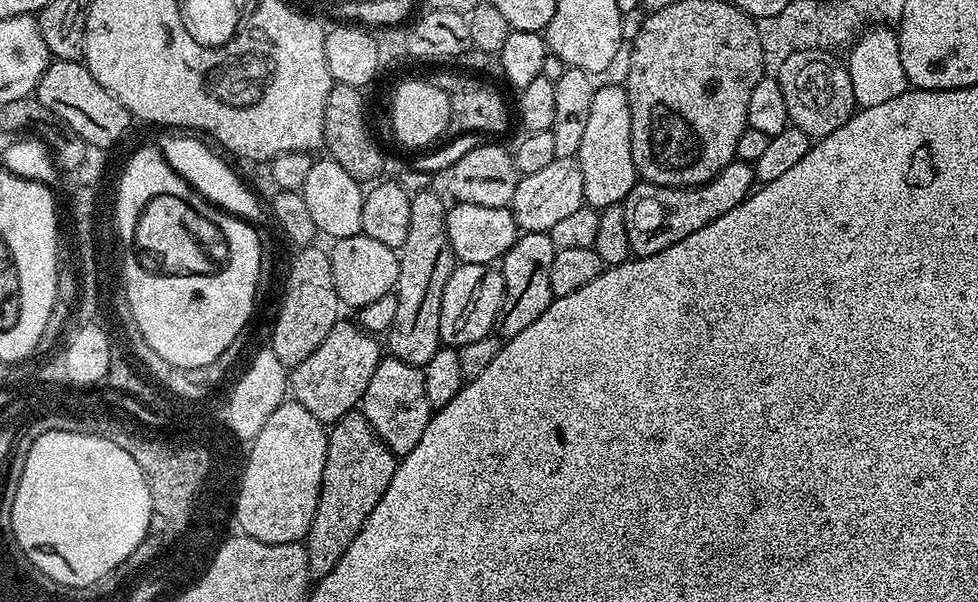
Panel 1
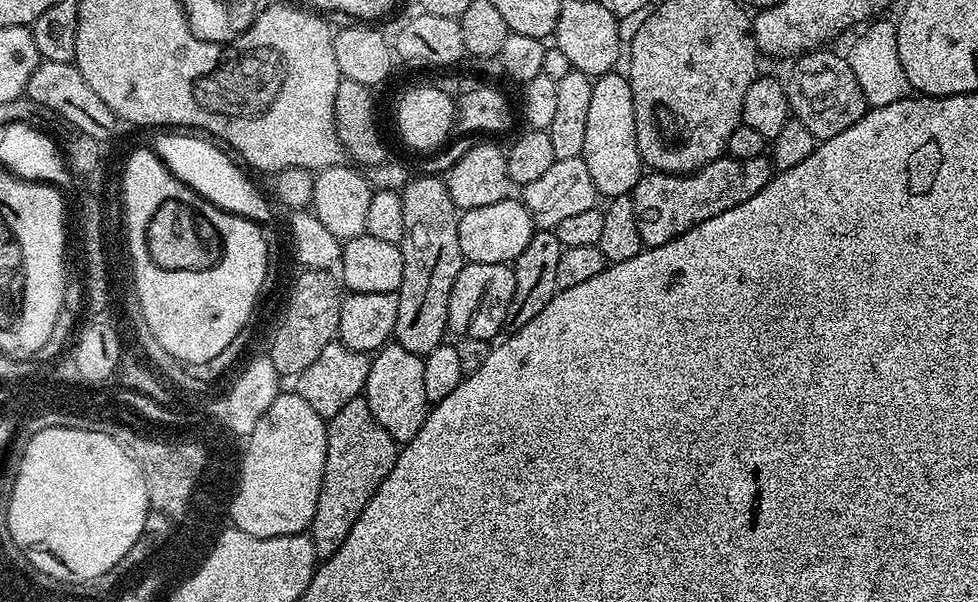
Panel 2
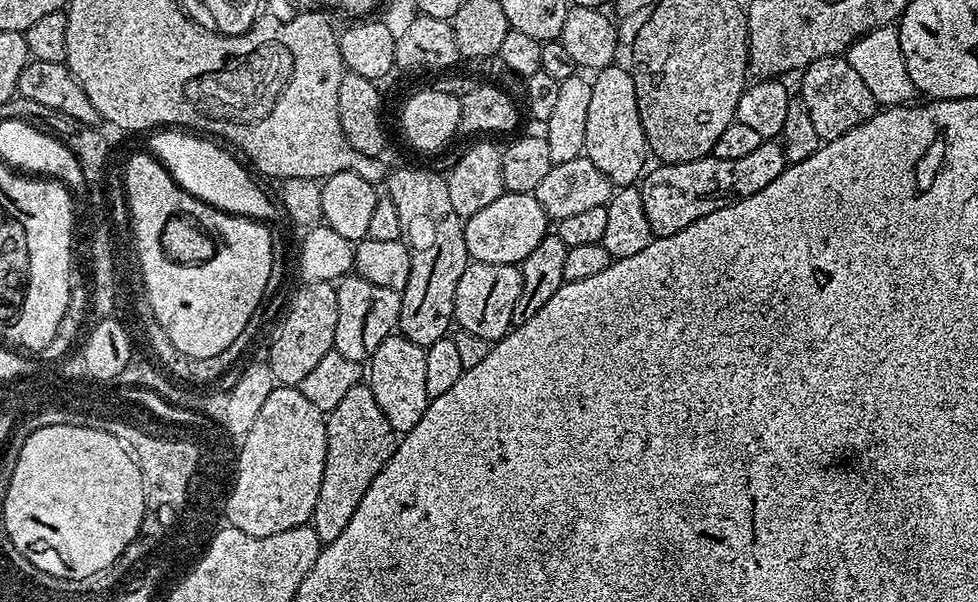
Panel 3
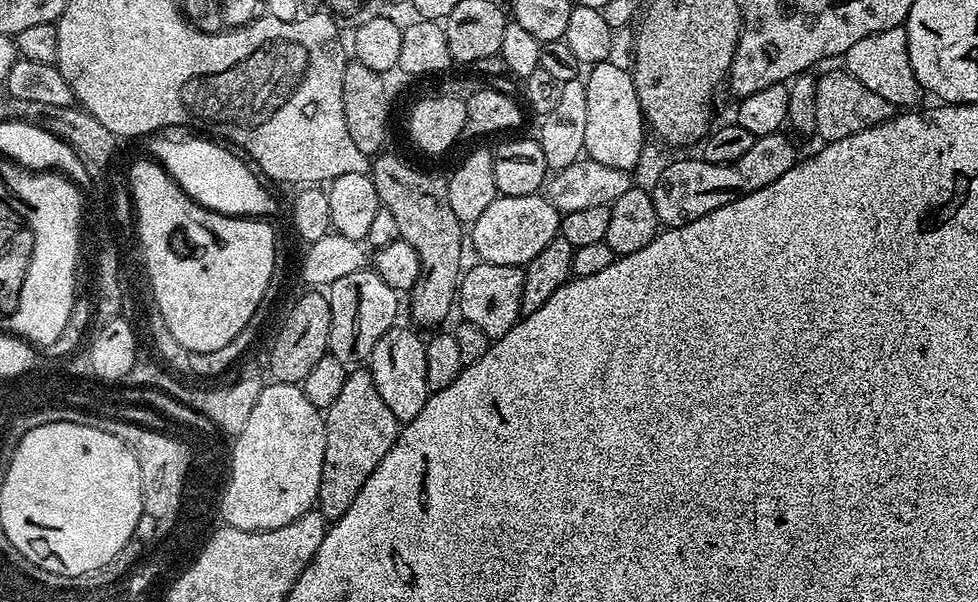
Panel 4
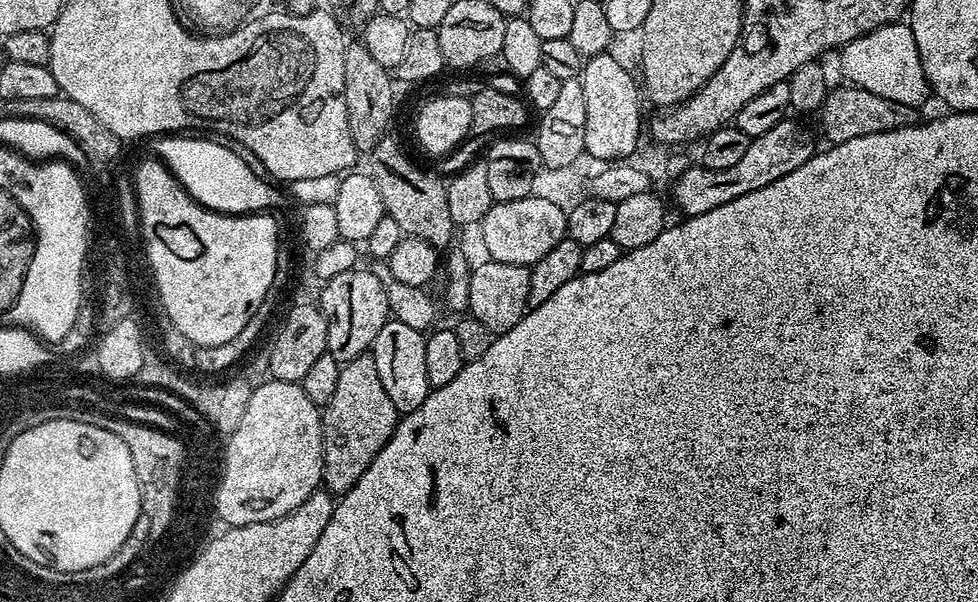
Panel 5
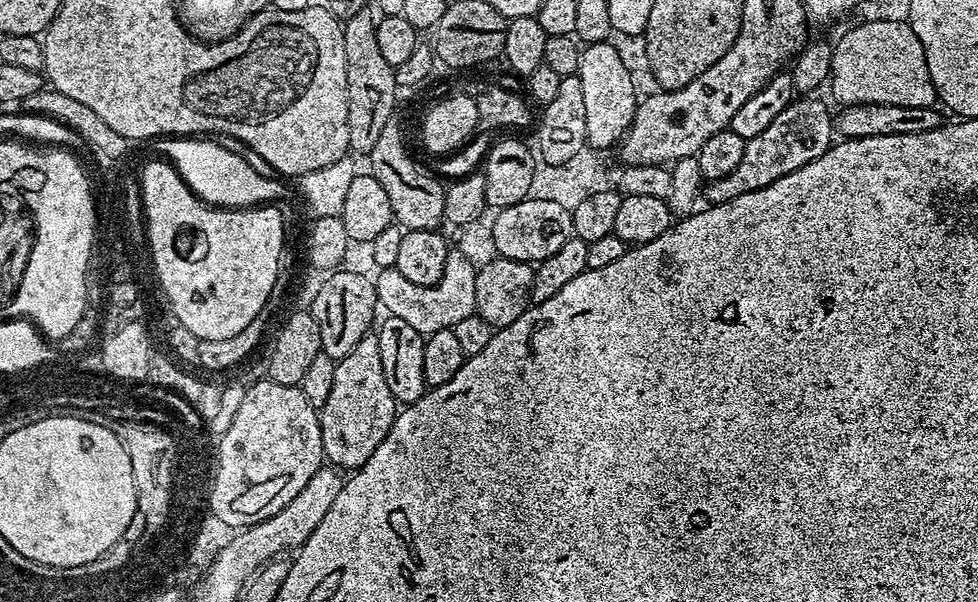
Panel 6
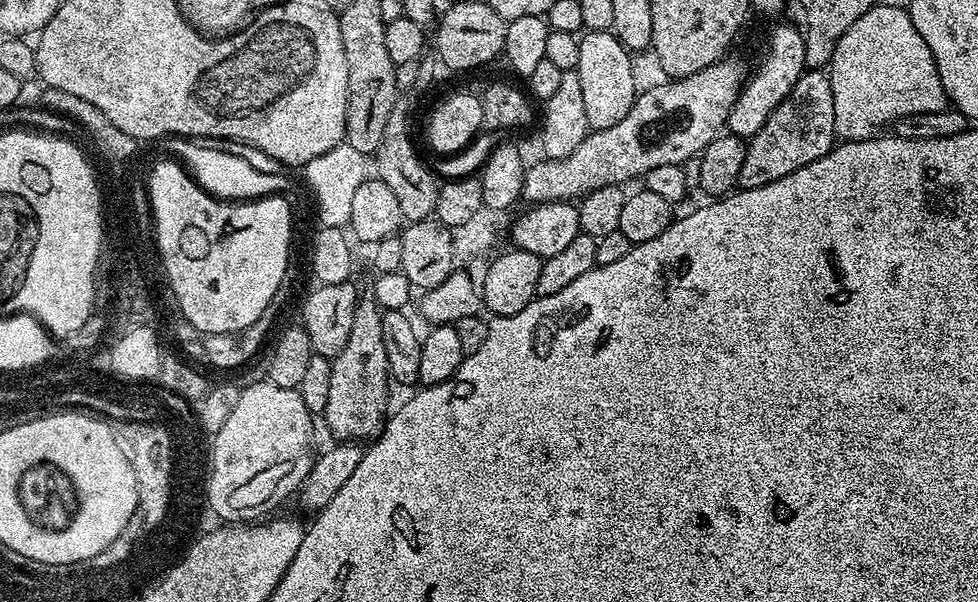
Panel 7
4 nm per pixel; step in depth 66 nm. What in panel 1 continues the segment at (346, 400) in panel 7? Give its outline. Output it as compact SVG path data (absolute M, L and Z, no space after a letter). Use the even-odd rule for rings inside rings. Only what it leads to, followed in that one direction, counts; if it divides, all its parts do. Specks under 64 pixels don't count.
M360 410L348 412L331 425L327 433L326 466L322 470L318 506L306 537L308 574L312 578L330 574L338 558L346 554L350 542L354 542L358 530L362 530L382 494L386 494L386 486L390 486L398 463L398 457L371 428Z

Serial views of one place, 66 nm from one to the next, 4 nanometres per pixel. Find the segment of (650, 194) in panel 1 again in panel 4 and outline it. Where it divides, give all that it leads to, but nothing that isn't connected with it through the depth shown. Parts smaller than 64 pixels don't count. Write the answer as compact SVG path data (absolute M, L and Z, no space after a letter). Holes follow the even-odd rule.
M779 131L756 138L750 150L732 164L715 165L714 162L697 158L676 160L666 165L660 177L650 184L654 210L661 225L681 228L694 222L694 218L710 214L710 210L718 210L754 190L762 190L762 186L770 186L770 182L778 182L778 178L793 168L798 159L795 146L784 135L783 131Z

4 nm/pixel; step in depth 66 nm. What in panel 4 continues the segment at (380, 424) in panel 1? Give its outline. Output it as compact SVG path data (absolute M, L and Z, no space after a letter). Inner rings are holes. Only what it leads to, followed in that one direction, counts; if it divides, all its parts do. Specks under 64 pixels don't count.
M402 324L393 325L386 334L382 334L368 359L368 371L378 387L378 394L382 395L383 402L402 424L421 413L430 395L426 382L425 341L414 332L415 329L408 328L402 327Z

